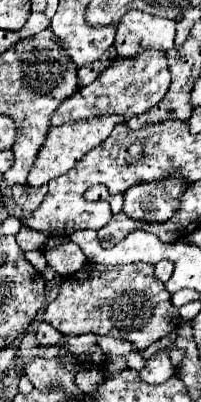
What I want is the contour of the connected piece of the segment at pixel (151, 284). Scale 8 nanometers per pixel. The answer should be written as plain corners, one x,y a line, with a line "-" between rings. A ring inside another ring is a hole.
87,262
77,274
63,280
57,298
45,310
45,320
67,336
93,332
125,338
139,350
161,340
181,322
165,284
155,278
153,266
143,262
127,266
97,266

